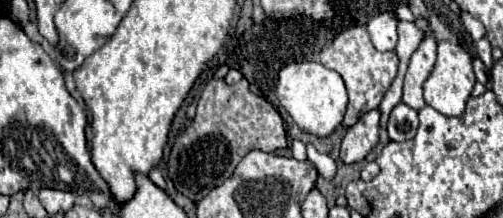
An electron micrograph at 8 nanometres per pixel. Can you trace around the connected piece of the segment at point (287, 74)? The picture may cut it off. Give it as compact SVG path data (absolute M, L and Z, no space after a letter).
M314 61L284 65L278 73L276 97L280 105L298 123L298 127L316 137L326 137L338 129L348 103L344 79L336 71L326 69L322 63L314 63Z

